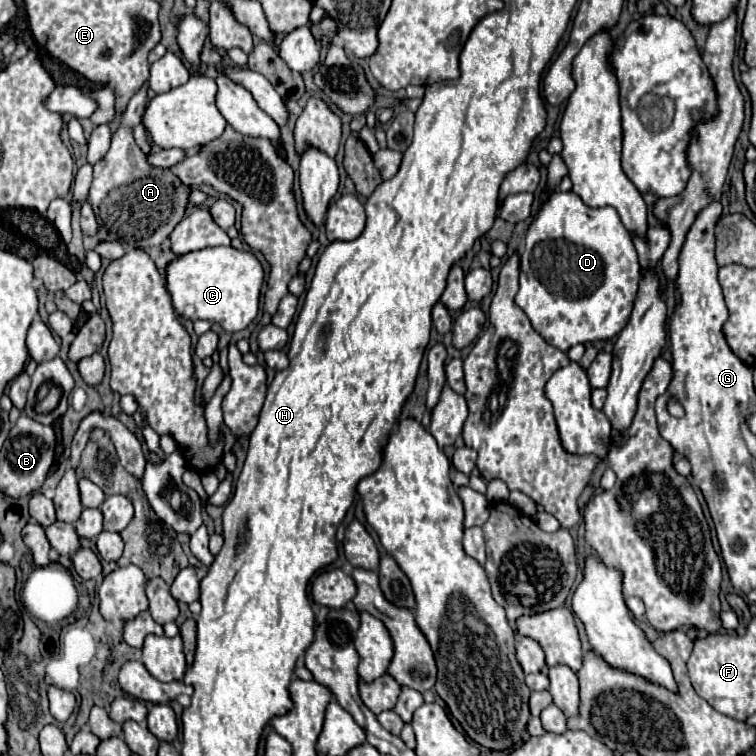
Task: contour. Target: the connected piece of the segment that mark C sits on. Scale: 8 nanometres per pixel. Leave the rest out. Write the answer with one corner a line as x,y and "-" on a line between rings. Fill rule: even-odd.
207,247
177,255
167,265
167,291
173,309
183,319
205,319
219,323
225,331
245,329
259,311
259,293
263,285
263,269
253,253
233,247

